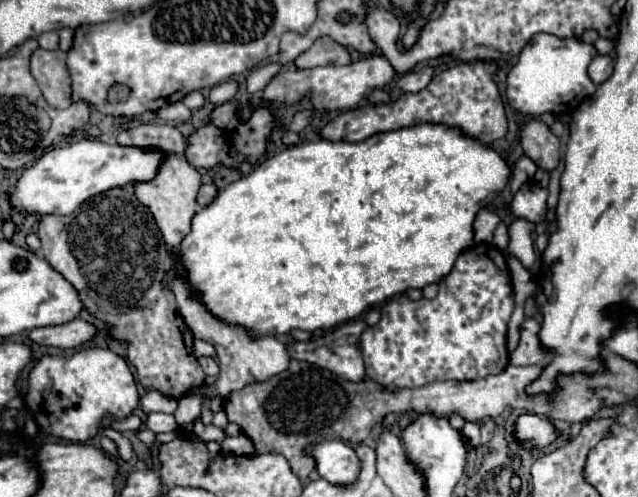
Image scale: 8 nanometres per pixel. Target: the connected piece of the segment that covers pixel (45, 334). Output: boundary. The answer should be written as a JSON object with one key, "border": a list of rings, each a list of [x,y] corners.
{"border":[[[76,317],[70,323],[54,325],[54,327],[38,327],[30,331],[30,339],[40,345],[48,347],[60,347],[60,349],[74,349],[82,347],[84,343],[92,341],[96,337],[98,329],[96,325]]]}

